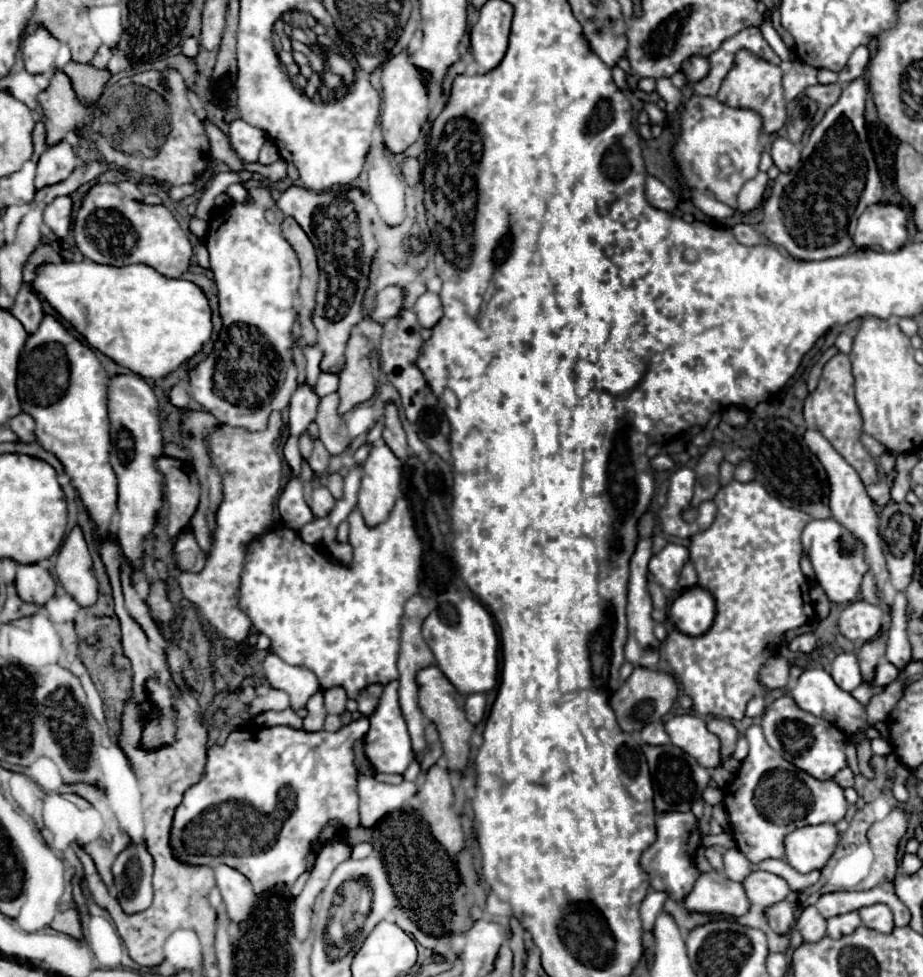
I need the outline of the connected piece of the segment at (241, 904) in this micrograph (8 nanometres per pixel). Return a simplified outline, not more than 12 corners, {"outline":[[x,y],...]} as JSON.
{"outline":[[215,867],[229,919],[247,921],[255,907],[249,879]]}

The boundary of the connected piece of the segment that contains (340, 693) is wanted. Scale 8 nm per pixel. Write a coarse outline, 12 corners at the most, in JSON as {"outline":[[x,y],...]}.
{"outline":[[341,687],[325,691],[325,709],[341,715],[347,695]]}

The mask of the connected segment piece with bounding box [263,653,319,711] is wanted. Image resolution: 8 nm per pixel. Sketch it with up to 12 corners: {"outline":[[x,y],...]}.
{"outline":[[275,653],[263,671],[271,687],[289,695],[303,709],[319,681],[305,667],[287,665]]}

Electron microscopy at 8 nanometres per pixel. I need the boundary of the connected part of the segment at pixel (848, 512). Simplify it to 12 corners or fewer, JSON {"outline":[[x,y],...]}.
{"outline":[[815,429],[833,517],[865,543],[879,595],[889,577],[877,513],[857,471]]}

